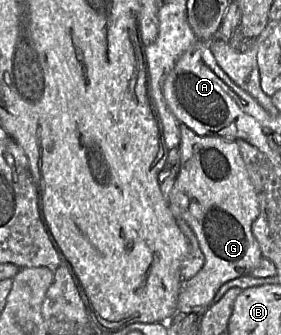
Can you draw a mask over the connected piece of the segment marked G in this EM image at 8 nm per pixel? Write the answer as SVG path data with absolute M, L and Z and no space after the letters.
M181 123L180 135L180 169L168 203L173 216L183 219L192 229L205 262L197 274L183 282L177 312L203 315L215 303L214 296L224 283L249 275L262 259L252 234L259 202L236 142L199 136Z

